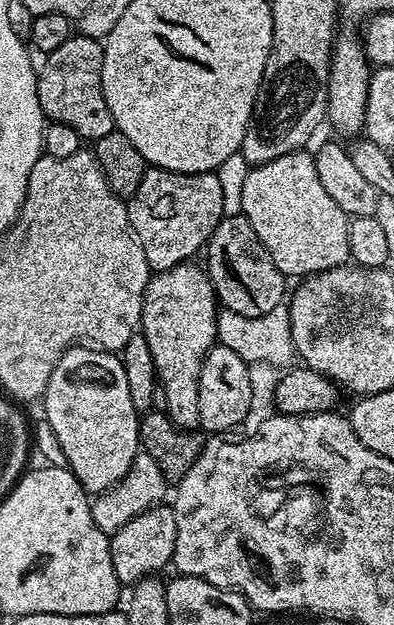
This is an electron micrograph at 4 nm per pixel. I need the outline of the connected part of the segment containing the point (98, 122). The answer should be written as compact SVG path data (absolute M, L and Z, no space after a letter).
M78 32L72 33L71 37L65 40L65 44L61 44L61 48L53 48L53 52L46 54L42 61L43 67L40 65L37 70L37 100L43 109L44 119L69 124L69 128L73 128L73 132L77 132L80 139L87 141L88 138L88 143L91 144L116 130L113 112L109 112L109 104L105 104L103 95L103 42L100 39L87 38Z

